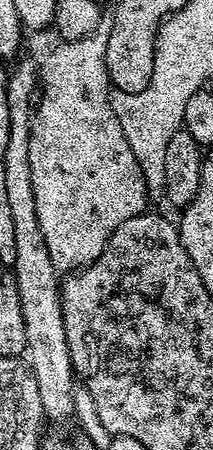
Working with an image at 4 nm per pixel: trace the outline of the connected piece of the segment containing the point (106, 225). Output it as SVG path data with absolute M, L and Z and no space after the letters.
M98 30L87 34L87 38L58 43L58 48L50 54L49 61L45 64L45 73L41 76L42 82L45 83L45 89L42 90L41 101L38 102L37 108L35 104L35 111L31 116L29 161L31 162L31 186L35 190L35 214L39 218L39 230L50 261L56 271L61 274L72 274L86 268L91 262L95 262L95 258L99 258L99 254L103 254L103 246L107 246L111 234L115 234L115 230L119 230L119 226L123 222L127 222L129 216L140 215L146 209L144 206L145 200L147 201L147 189L145 181L141 179L139 162L135 162L135 154L131 154L131 146L123 134L121 116L119 112L113 109L113 100L109 97L111 85L107 74L107 66L105 65L108 37L108 31Z

